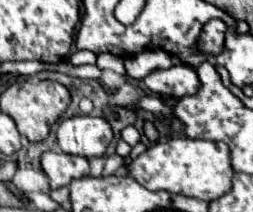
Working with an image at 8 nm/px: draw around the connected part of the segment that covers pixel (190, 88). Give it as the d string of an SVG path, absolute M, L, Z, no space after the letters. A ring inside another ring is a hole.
M172 66L170 70L156 70L144 78L144 84L154 94L162 96L194 96L200 90L200 78L190 66Z

